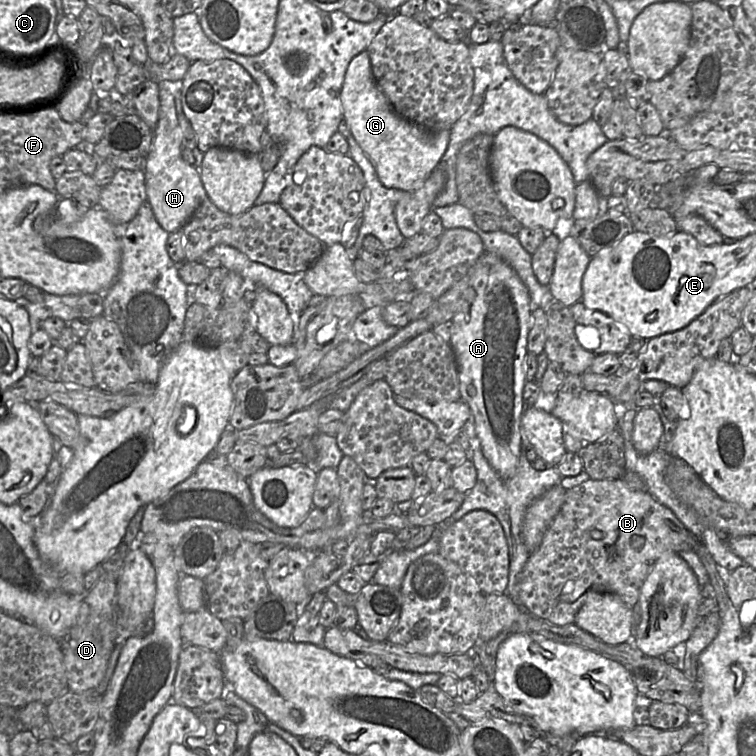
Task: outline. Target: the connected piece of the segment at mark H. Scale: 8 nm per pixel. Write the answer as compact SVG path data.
M159 88L160 108L159 119L155 127L153 143L145 164L147 201L151 205L159 225L169 234L181 230L192 217L196 209L207 198L198 168L188 164L181 156L182 131L178 122L174 97L166 88Z

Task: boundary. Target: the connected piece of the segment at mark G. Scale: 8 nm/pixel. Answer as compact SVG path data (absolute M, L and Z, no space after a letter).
M362 51L350 61L340 99L344 120L373 164L382 185L403 191L421 188L445 154L450 130L430 132L397 114L375 82L367 51Z

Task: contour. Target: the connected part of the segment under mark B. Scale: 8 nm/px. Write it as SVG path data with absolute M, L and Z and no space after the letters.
M622 479L586 480L566 491L559 513L546 530L540 546L531 553L522 571L517 576L517 604L527 612L548 620L555 625L574 624L575 617L590 591L610 592L620 596L630 607L639 601L643 583L658 558L665 552L694 551L695 537L667 507L660 504L649 493L629 488Z

